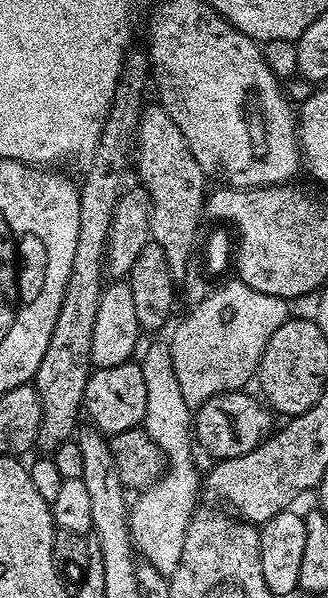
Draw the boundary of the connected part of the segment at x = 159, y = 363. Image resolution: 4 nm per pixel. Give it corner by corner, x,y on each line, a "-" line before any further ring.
168,341
153,342
145,350
145,355
139,358
139,365
143,368
143,381
147,383
147,412
143,429
149,433
151,440
161,449
167,465
163,473
156,480
149,483
144,490
136,495
137,503
132,503
129,511
129,535
133,537
134,551
144,561
150,562
160,574
171,576
175,568
179,568
179,556
183,556
183,536
185,525
195,513
195,494
199,490
199,474
197,466
193,463
193,454
189,449
194,449
195,442
191,437
191,407
183,400
179,392
179,382
175,380
175,368
171,364
171,352

